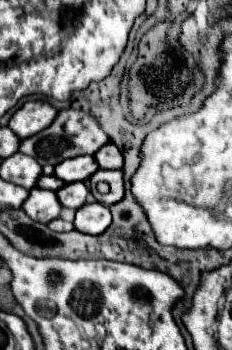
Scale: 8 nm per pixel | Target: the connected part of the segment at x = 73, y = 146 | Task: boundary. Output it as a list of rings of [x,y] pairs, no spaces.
[[[68,108],[68,110],[62,110],[58,114],[58,118],[46,130],[38,132],[36,136],[26,138],[22,142],[22,146],[20,146],[20,152],[36,158],[40,164],[52,164],[52,166],[56,166],[62,160],[68,160],[68,158],[74,158],[74,156],[96,154],[108,142],[110,142],[110,138],[106,136],[106,132],[100,128],[98,120],[92,114]]]

